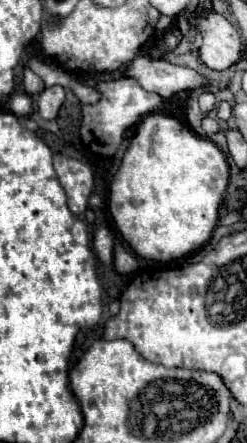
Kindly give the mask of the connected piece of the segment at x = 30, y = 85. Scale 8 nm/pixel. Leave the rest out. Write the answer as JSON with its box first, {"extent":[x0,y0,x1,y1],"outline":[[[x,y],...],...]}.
{"extent":[23,68,45,96],"outline":[[[25,68],[25,78],[23,78],[23,88],[29,96],[37,96],[45,90],[45,84],[43,80],[31,70],[31,68]]]}

